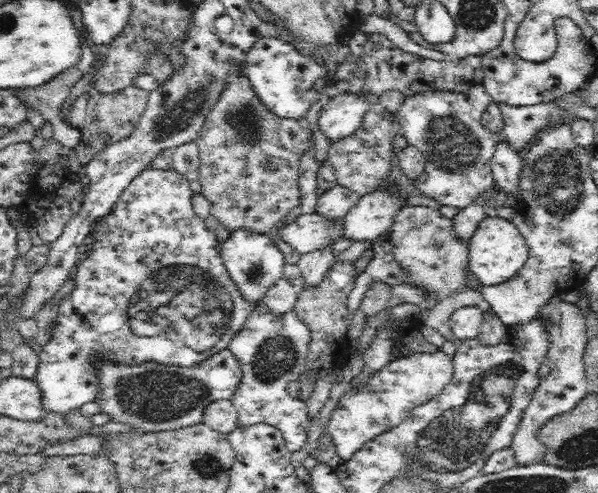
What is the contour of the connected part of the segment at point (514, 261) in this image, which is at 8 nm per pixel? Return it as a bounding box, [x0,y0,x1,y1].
[467,216,527,284]

